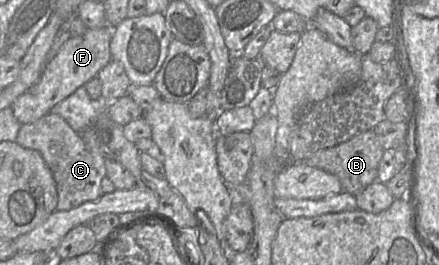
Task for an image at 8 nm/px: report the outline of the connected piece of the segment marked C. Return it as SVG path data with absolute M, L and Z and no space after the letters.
M48 113L33 123L21 125L16 143L24 148L38 151L50 168L58 194L56 210L71 210L103 194L101 181L106 176L106 159L92 152L61 116Z

